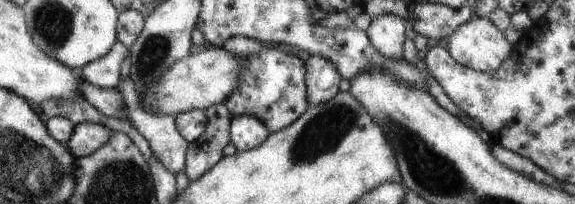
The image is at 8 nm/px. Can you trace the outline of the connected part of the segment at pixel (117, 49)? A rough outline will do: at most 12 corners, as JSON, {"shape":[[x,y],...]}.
{"shape":[[116,41],[105,55],[79,68],[81,79],[100,88],[119,83],[127,57]]}

